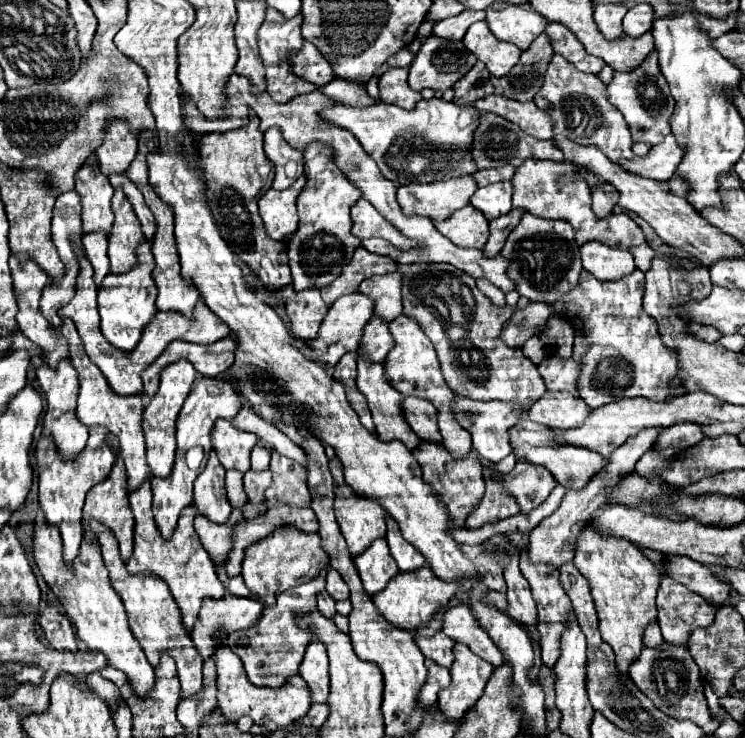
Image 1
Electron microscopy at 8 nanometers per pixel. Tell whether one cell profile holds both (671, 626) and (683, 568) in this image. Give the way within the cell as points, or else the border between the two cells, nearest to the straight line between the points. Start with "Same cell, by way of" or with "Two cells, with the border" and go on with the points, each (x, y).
Two cells, with the border (663, 573), (685, 585), (690, 591), (697, 593), (700, 597), (703, 597), (708, 603), (714, 605), (717, 610)

